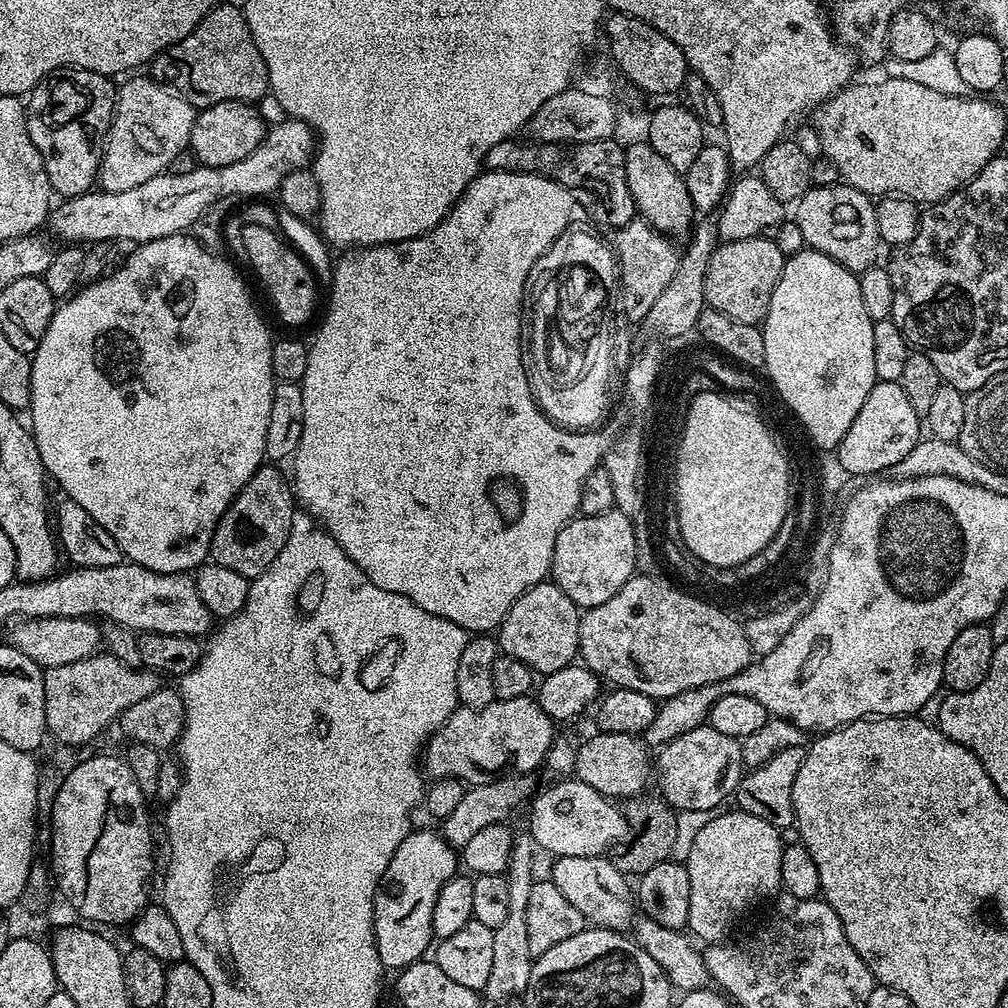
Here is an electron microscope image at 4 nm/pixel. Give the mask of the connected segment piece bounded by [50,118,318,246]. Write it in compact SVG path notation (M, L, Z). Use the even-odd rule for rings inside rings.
M285 118L265 131L262 143L246 154L246 158L230 162L230 166L192 166L189 172L169 171L142 182L142 186L133 186L131 190L93 190L80 196L69 196L51 209L50 228L52 224L52 232L60 242L72 246L87 246L97 240L132 240L133 245L138 245L154 238L178 236L195 225L202 210L228 202L231 196L264 198L267 192L275 193L286 174L309 167L317 147L318 140L311 125L304 120Z

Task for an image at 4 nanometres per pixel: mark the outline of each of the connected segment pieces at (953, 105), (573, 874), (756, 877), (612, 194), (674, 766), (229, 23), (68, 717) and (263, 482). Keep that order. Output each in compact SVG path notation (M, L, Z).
M884 78L881 84L856 84L849 83L840 89L839 92L828 97L815 109L816 128L820 131L820 148L823 159L828 160L840 172L840 179L845 184L851 184L859 192L867 192L873 198L887 196L905 196L916 201L921 206L935 204L937 200L945 200L951 192L957 192L964 187L992 161L993 156L1001 151L1000 143L1004 140L1004 118L999 110L992 104L987 104L987 99L973 98L967 96L951 96L950 94L930 90L930 86L922 86L913 80L903 80L902 78Z
M607 855L602 856L558 856L551 862L552 873L550 879L558 890L562 890L562 895L572 903L574 910L584 916L589 925L598 928L609 928L615 932L624 932L631 929L634 924L634 917L638 912L638 904L634 899L634 888L630 883L629 877L616 869L615 863Z
M731 810L720 818L711 819L695 835L686 861L690 876L687 931L697 941L723 941L724 931L731 926L732 919L751 900L759 896L771 897L780 888L783 849L780 829L770 826L770 822L762 822L762 818L754 818L754 814Z
M513 138L490 146L490 150L486 150L483 167L490 172L530 172L553 180L573 194L585 192L604 207L597 210L596 216L609 230L621 228L637 219L636 203L626 182L624 148L616 138L577 144L519 144L518 141Z
M707 722L671 740L659 749L657 756L660 757L654 760L654 776L660 779L659 795L677 813L710 810L710 806L735 793L746 771L740 741L714 730Z
M217 3L204 15L200 25L190 35L179 40L177 44L172 44L165 52L159 52L150 61L151 68L151 79L158 80L165 86L171 86L183 100L190 102L197 110L227 100L260 102L270 92L266 62L262 62L262 54L250 34L250 26L246 22L243 11L237 5L235 8L232 4Z
M93 654L66 666L54 666L44 673L47 735L64 746L88 744L108 723L119 721L120 715L134 702L150 698L162 687L161 673L143 666L123 664L111 654Z
M279 467L259 468L230 502L214 530L210 556L226 570L238 570L238 574L255 578L268 569L270 562L278 558L278 550L286 546L294 515L294 488L289 477L276 468Z

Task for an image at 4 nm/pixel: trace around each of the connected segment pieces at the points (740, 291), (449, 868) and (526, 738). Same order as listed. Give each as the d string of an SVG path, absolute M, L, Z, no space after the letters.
M767 235L721 243L706 270L704 298L707 307L722 310L722 314L738 322L759 325L768 312L770 298L774 294L774 286L778 286L785 259L775 239Z
M413 830L394 850L394 858L380 876L372 903L372 929L378 946L378 958L385 969L403 970L425 955L433 943L432 919L438 890L458 872L458 852L439 831Z
M531 695L509 700L495 699L484 708L458 706L428 739L422 764L432 778L485 784L509 774L532 774L548 756L555 738L554 721Z

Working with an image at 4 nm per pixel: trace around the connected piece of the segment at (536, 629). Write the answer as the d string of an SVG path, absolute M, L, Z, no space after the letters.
M541 582L527 588L510 606L506 618L498 629L498 648L510 658L518 658L536 674L562 670L577 659L580 650L581 609L576 607L559 586Z

